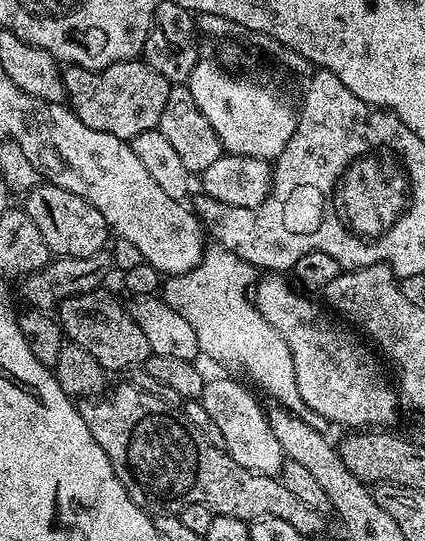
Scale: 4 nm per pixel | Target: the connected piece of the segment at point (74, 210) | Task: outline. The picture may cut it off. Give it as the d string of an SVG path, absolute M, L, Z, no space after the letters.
M40 182L26 193L25 211L33 218L37 230L41 230L41 238L45 238L45 246L56 257L89 258L89 254L97 254L108 247L109 229L105 218L101 218L101 210L97 206L89 206L85 198L77 194L69 194L69 190L61 190L61 186Z

